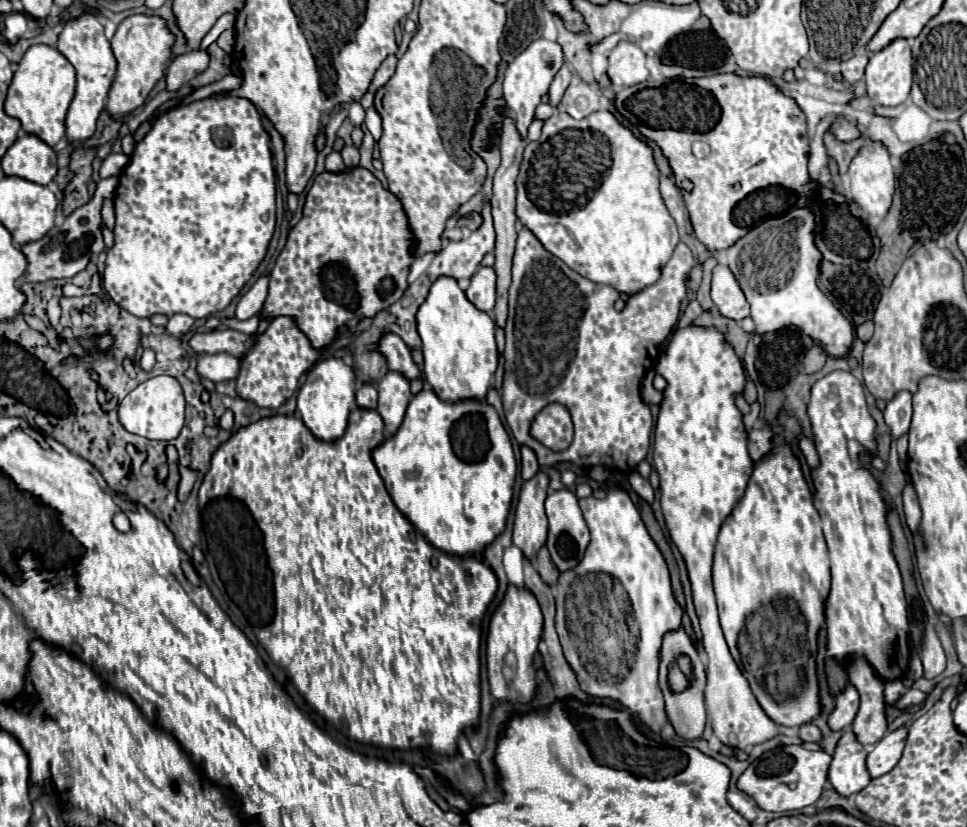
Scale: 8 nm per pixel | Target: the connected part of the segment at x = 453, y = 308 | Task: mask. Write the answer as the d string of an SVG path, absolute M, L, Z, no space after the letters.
M438 277L430 287L426 301L420 305L418 333L424 353L424 379L444 401L482 399L490 389L490 381L498 367L498 351L494 341L496 325L488 313L478 311L452 277Z

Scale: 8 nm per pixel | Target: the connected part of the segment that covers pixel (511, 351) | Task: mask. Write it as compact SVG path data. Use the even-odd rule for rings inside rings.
M526 227L518 229L514 265L512 265L512 285L510 285L510 315L506 323L506 349L504 349L504 387L502 403L506 423L520 445L534 449L540 465L572 463L578 467L602 465L616 471L634 471L636 465L648 455L650 433L652 433L652 413L650 407L640 397L640 385L648 369L658 361L658 351L664 339L672 333L674 323L680 317L680 305L686 299L686 279L690 269L696 265L688 245L678 243L674 255L664 265L660 279L632 295L624 311L616 311L614 303L618 291L608 285L592 283L586 277L572 271L558 257L548 253L542 243ZM546 403L562 403L572 413L574 441L564 451L552 451L530 437L530 423L534 415L546 407Z

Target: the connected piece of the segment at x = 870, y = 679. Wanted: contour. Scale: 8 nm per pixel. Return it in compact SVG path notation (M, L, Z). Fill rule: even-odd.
M860 657L848 665L848 677L860 693L860 709L852 723L852 731L862 745L876 745L888 731L884 713L884 681Z

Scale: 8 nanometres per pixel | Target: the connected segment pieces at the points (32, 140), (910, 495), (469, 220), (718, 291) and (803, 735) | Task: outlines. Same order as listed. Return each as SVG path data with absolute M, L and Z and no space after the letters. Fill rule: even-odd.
M24 135L2 157L2 169L6 175L48 185L58 171L56 151L36 135Z
M908 483L906 489L904 489L904 513L906 513L908 527L912 531L916 531L918 525L920 525L920 519L922 519L922 511L920 511L918 497L916 497L916 491L914 491L912 483Z
M470 213L470 215L462 217L462 219L458 221L458 225L460 225L460 227L468 227L470 231L474 231L474 229L478 229L478 227L482 225L482 215L480 215L480 213Z
M716 265L714 277L712 277L712 301L720 315L742 321L750 315L750 305L744 297L744 293L738 287L738 281L734 279L732 271L724 265Z
M804 723L800 727L800 739L802 741L820 741L820 729L814 723Z

